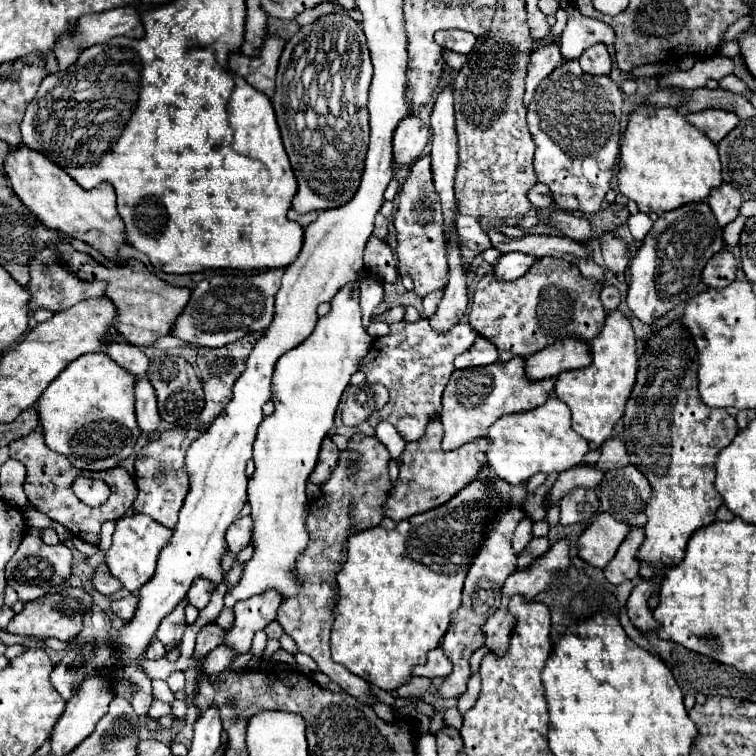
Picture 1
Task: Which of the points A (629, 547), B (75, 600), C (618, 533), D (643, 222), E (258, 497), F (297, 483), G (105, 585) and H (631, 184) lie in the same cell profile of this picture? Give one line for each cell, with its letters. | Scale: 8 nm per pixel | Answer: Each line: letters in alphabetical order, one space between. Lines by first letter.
A
B
C
D
E F
G
H

